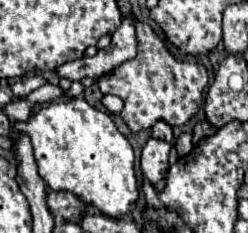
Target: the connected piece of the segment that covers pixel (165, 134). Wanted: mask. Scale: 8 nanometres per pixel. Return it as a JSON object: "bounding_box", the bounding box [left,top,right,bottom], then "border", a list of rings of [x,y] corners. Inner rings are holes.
{"bounding_box":[151,122,173,142],"border":[[[157,122],[151,130],[153,130],[153,138],[165,140],[165,142],[173,142],[173,132],[171,132],[171,126],[169,126],[169,124]]]}

